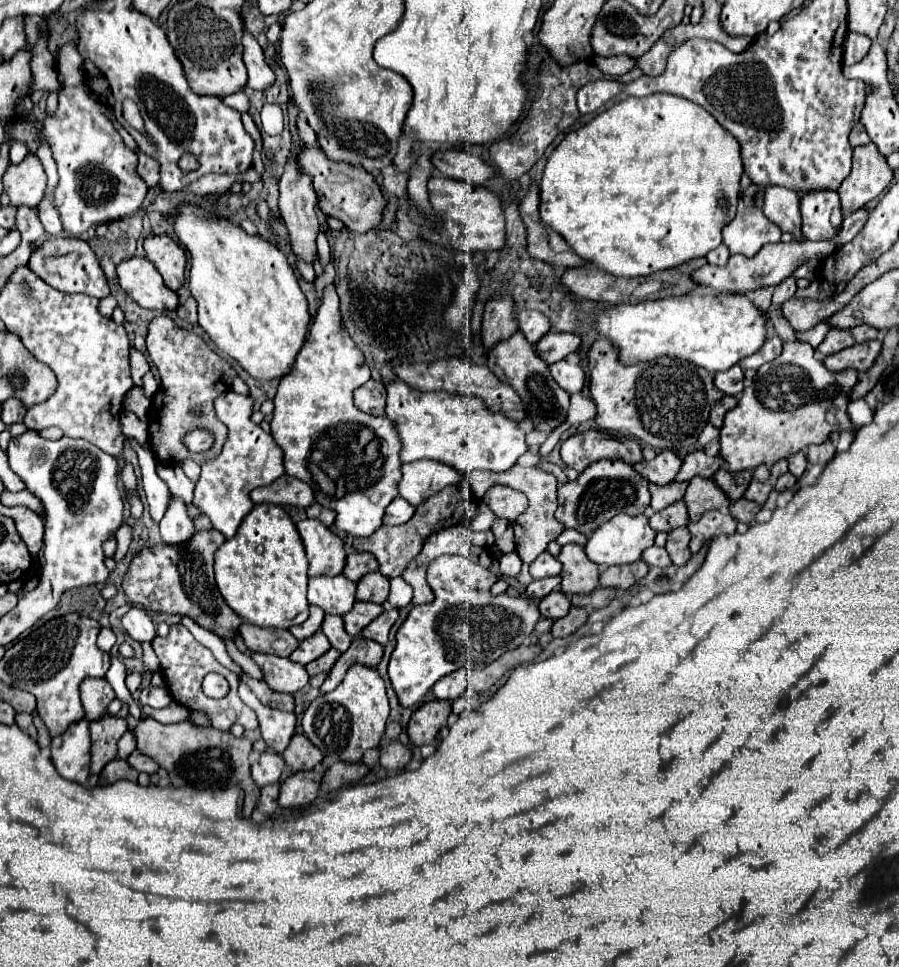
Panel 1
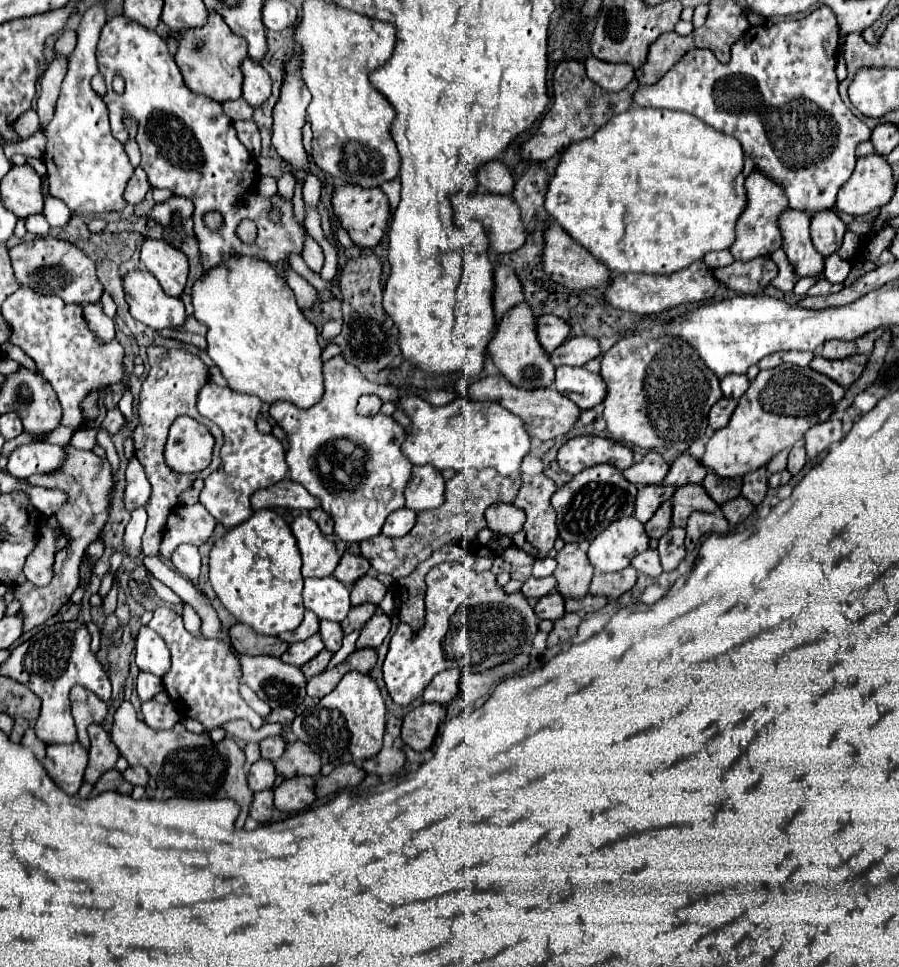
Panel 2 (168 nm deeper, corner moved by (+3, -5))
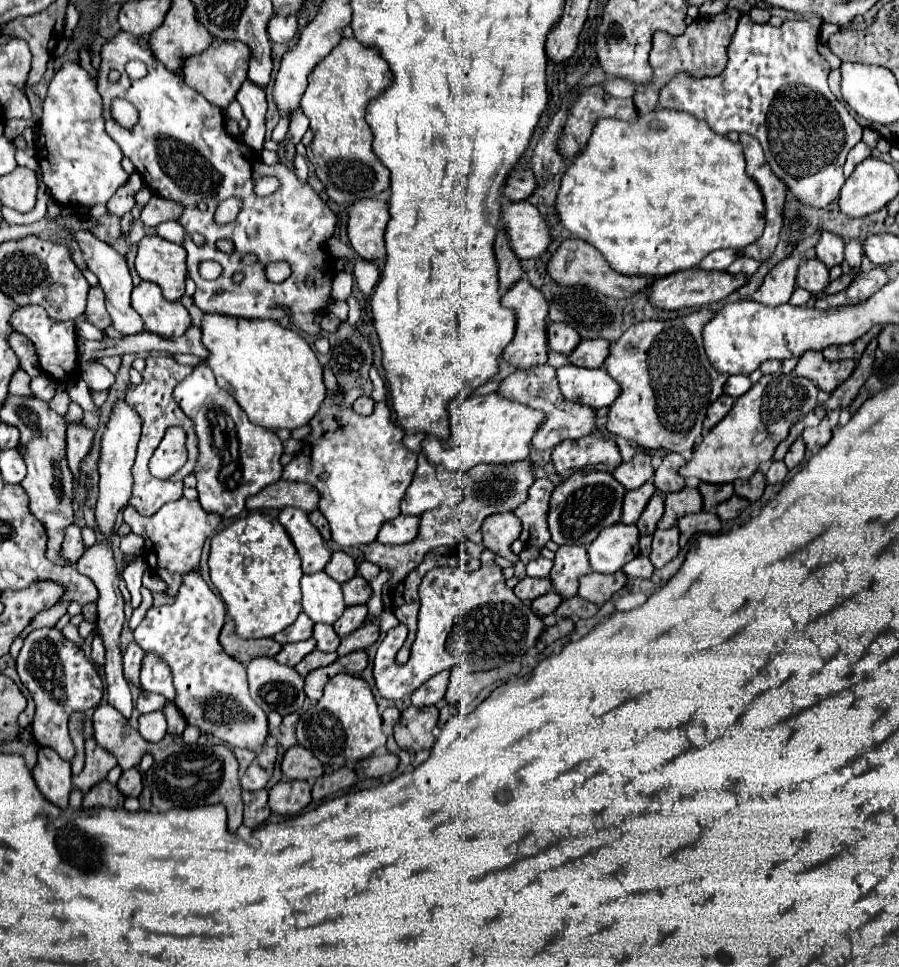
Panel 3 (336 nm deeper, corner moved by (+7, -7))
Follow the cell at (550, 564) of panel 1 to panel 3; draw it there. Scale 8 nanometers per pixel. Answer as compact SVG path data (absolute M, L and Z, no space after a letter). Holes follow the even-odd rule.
M537 557L531 563L527 563L527 575L529 577L549 577L551 567L553 567L553 561L545 557Z

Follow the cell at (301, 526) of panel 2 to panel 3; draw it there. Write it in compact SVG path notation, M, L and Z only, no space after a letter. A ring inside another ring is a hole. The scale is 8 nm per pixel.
M285 507L279 511L277 519L287 529L291 541L295 543L301 555L303 573L323 571L327 561L331 559L331 551L327 549L319 531L311 525L307 513L295 507Z

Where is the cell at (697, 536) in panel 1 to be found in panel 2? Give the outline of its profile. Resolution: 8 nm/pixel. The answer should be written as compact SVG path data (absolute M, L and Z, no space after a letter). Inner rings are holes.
M691 513L689 523L687 523L687 539L685 539L685 547L687 551L693 551L697 547L697 543L711 533L727 533L729 531L729 523L723 515L715 515L715 513Z

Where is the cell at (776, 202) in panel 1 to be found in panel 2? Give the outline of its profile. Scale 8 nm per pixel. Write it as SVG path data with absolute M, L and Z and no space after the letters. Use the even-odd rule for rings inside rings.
M789 207L779 213L777 227L783 235L783 251L797 275L819 275L823 271L823 255L815 251L809 239L809 215Z

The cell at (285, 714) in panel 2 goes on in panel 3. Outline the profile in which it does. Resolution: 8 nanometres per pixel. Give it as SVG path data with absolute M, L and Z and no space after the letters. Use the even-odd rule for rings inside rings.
M291 713L291 715L283 717L283 723L281 723L281 727L279 727L277 735L275 735L279 745L283 745L285 749L289 749L289 747L293 747L297 743L297 739L295 739L295 723L297 723L297 713Z

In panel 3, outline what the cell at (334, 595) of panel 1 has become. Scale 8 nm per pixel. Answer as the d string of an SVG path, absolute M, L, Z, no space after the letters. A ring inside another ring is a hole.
M325 571L303 575L303 611L311 617L313 623L333 623L345 611L345 601L341 585L331 579Z

